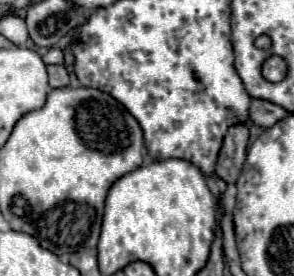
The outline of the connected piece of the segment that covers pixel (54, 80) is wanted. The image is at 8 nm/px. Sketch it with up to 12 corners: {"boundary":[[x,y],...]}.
{"boundary":[[48,66],[52,88],[68,86],[64,66]]}

